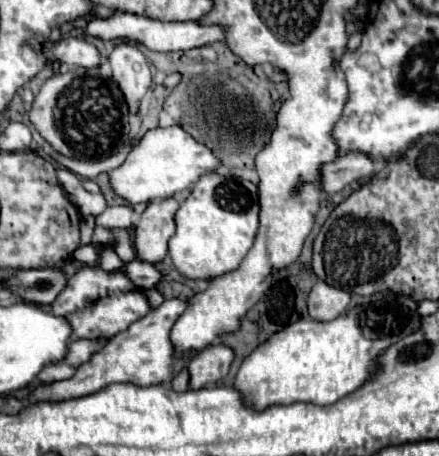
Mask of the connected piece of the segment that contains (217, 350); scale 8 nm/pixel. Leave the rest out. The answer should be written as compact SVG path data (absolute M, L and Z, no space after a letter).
M225 344L207 346L207 350L201 350L191 362L189 362L189 374L191 374L191 388L203 388L219 382L227 376L231 362L235 354Z

